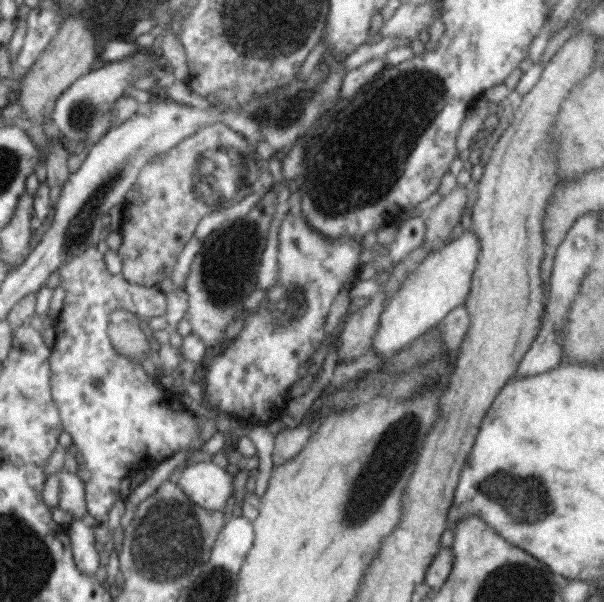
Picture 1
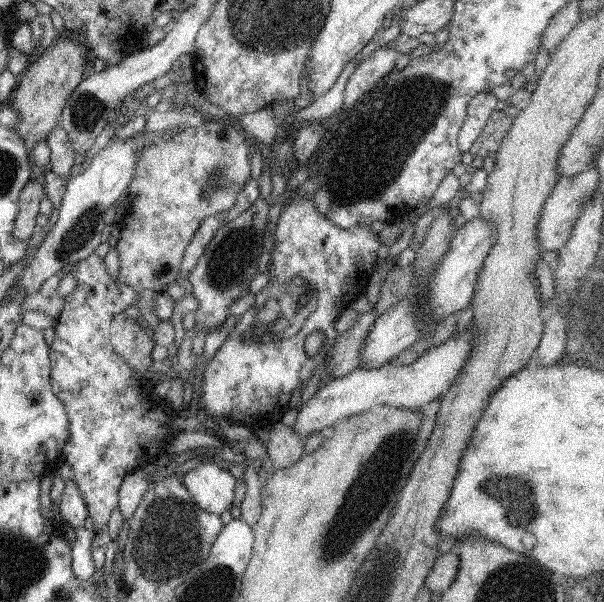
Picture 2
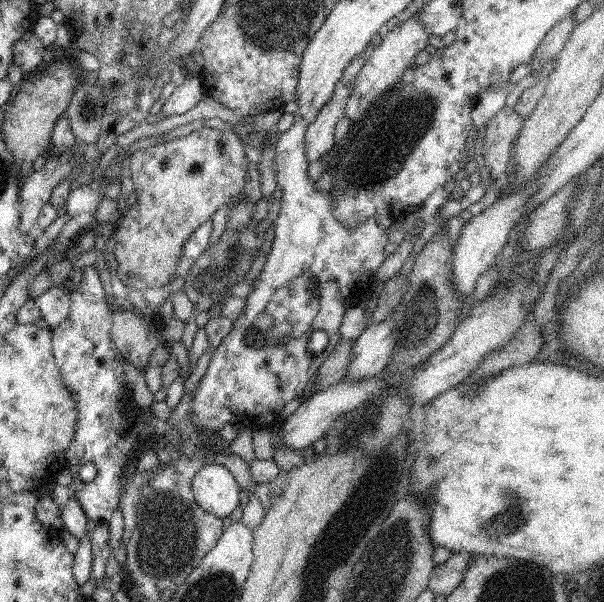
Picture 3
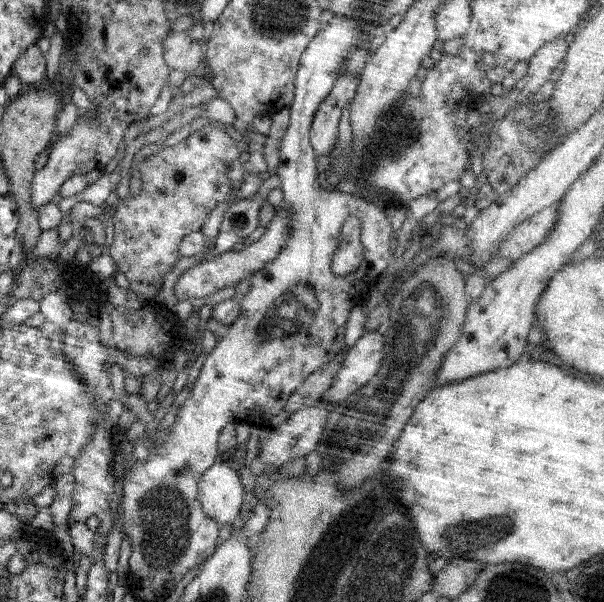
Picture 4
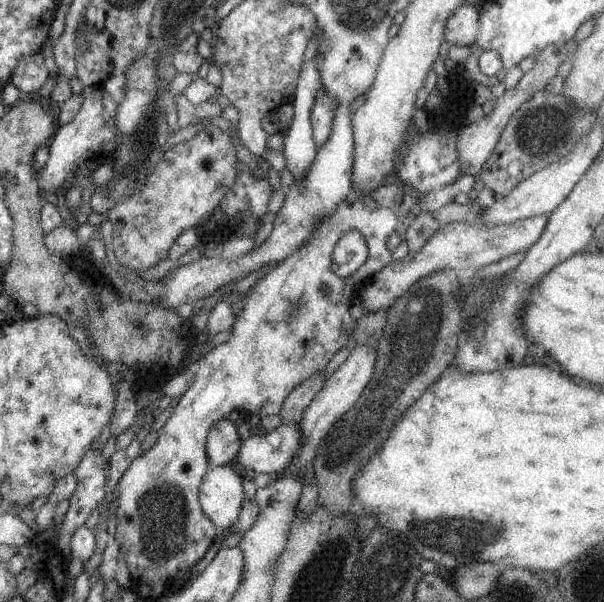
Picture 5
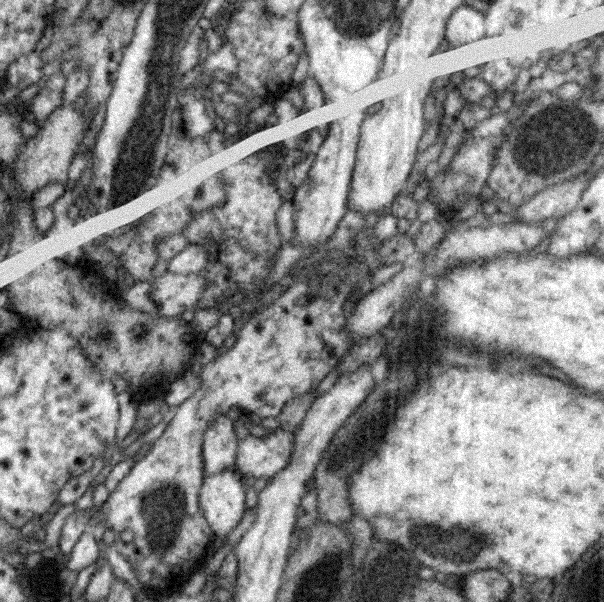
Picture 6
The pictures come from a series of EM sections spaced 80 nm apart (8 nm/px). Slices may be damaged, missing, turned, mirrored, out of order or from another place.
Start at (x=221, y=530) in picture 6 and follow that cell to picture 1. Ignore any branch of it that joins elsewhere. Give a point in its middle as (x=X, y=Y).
(x=207, y=486)

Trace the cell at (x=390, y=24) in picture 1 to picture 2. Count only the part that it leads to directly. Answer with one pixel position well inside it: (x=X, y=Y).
(x=429, y=16)

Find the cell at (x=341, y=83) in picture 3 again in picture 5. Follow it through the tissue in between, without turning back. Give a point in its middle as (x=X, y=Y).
(x=321, y=120)

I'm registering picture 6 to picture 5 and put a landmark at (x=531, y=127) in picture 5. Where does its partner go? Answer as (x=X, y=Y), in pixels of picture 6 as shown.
(x=535, y=136)

